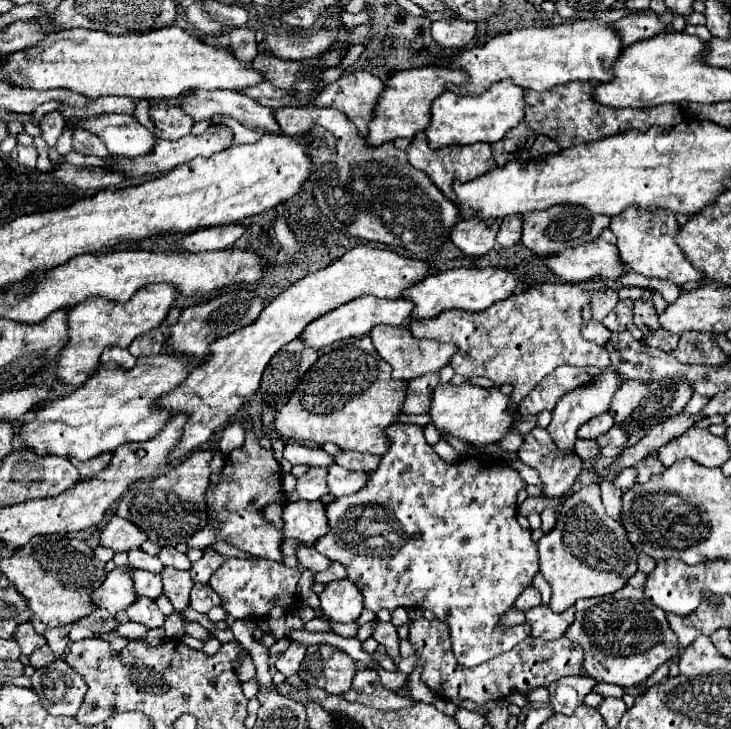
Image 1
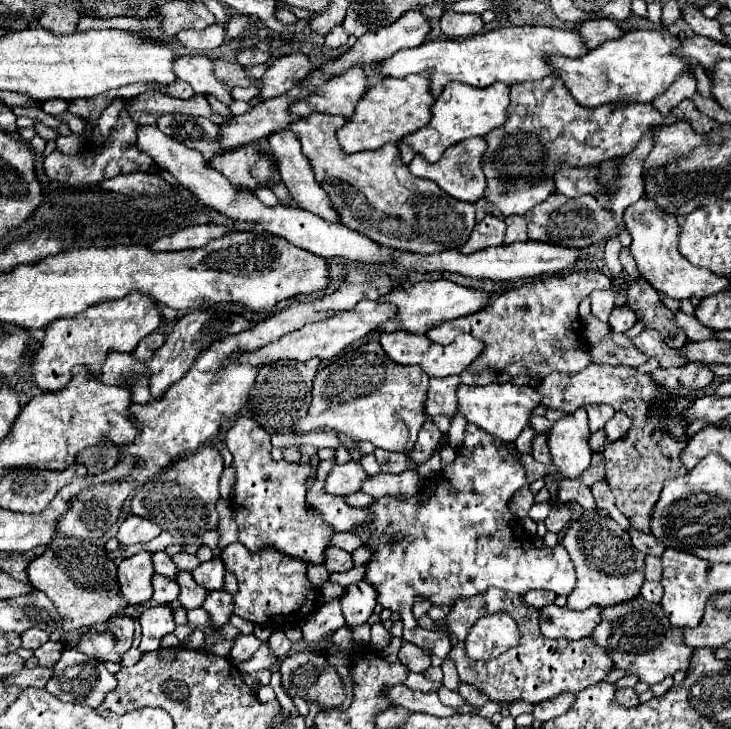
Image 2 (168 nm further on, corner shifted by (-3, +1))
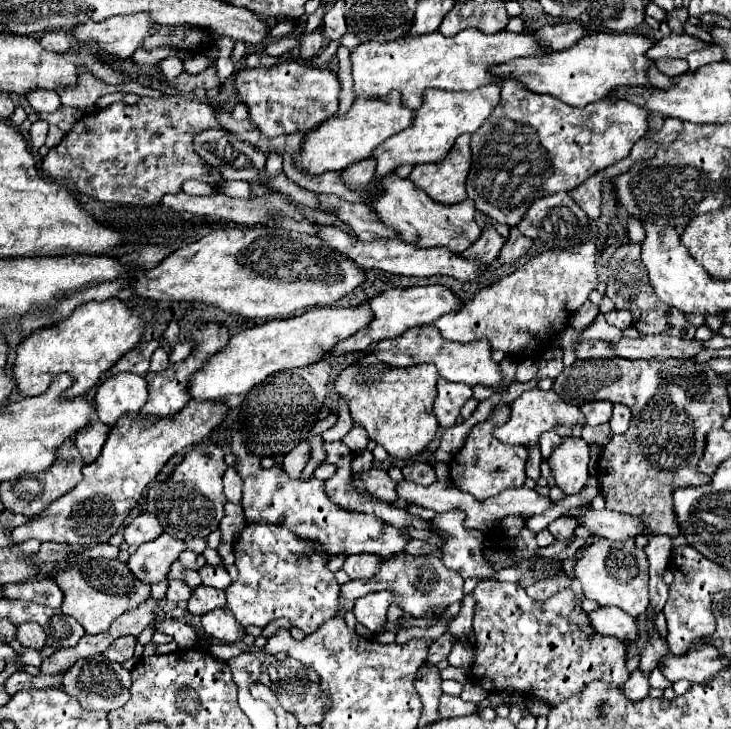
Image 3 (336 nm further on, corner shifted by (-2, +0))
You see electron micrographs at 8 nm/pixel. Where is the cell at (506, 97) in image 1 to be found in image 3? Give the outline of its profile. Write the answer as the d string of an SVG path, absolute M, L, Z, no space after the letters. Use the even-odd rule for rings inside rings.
M486 84L472 92L452 92L452 90L426 90L422 106L416 110L414 124L408 130L402 130L394 136L390 136L386 142L382 142L376 150L376 172L378 176L386 176L396 166L408 162L408 164L424 164L424 162L442 162L452 148L454 140L460 134L474 134L482 122L492 114L494 106L498 106L500 98L500 86L498 84Z

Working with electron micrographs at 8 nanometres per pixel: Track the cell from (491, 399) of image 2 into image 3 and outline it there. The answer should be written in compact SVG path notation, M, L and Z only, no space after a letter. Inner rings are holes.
M534 388L534 390L526 390L522 396L518 396L510 404L510 418L506 424L494 428L494 438L498 438L500 442L506 442L506 444L530 444L530 442L538 442L540 434L546 430L552 430L554 424L566 424L566 426L584 424L584 414L580 412L578 406L564 402L552 390L542 392L542 390Z

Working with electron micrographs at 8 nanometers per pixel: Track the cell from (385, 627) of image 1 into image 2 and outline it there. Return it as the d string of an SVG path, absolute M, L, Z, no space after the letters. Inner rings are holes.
M407 641L399 651L399 661L403 661L413 673L425 673L431 667L431 657L421 647Z

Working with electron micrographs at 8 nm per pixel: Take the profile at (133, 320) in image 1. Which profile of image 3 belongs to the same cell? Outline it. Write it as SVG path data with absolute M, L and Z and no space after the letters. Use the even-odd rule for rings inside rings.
M108 298L106 302L86 302L50 328L38 328L16 350L14 378L22 396L36 396L48 390L50 382L60 372L74 374L74 386L66 390L66 396L84 396L92 390L104 372L108 372L126 352L130 352L142 338L144 320L120 298Z

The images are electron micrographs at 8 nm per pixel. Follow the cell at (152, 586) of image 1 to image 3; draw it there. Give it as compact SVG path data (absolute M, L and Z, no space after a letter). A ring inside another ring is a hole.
M168 580L168 592L164 596L168 602L182 602L190 598L190 586L182 580Z

